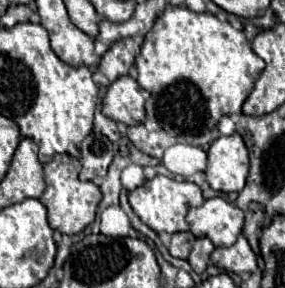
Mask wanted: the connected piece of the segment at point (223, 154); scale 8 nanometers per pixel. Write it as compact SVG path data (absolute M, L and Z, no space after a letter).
M238 133L218 137L208 149L206 177L214 191L242 191L248 177L248 149Z

